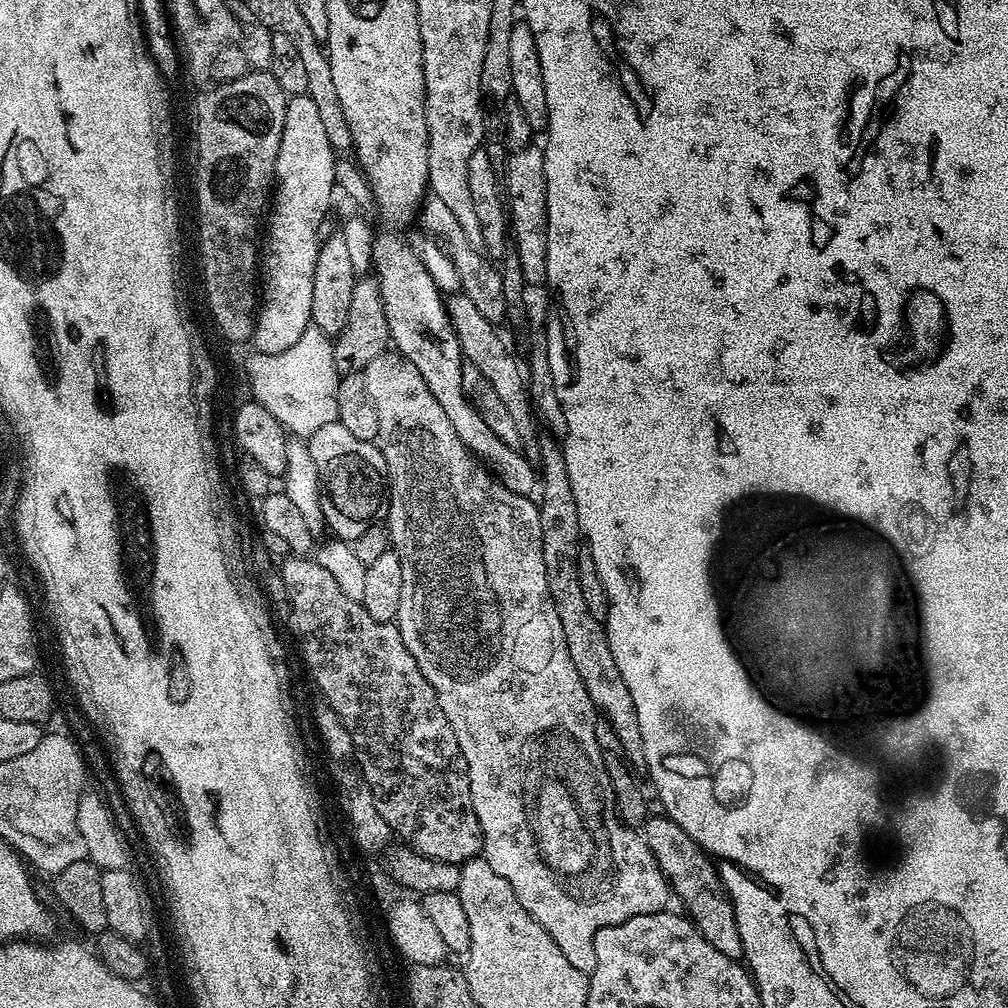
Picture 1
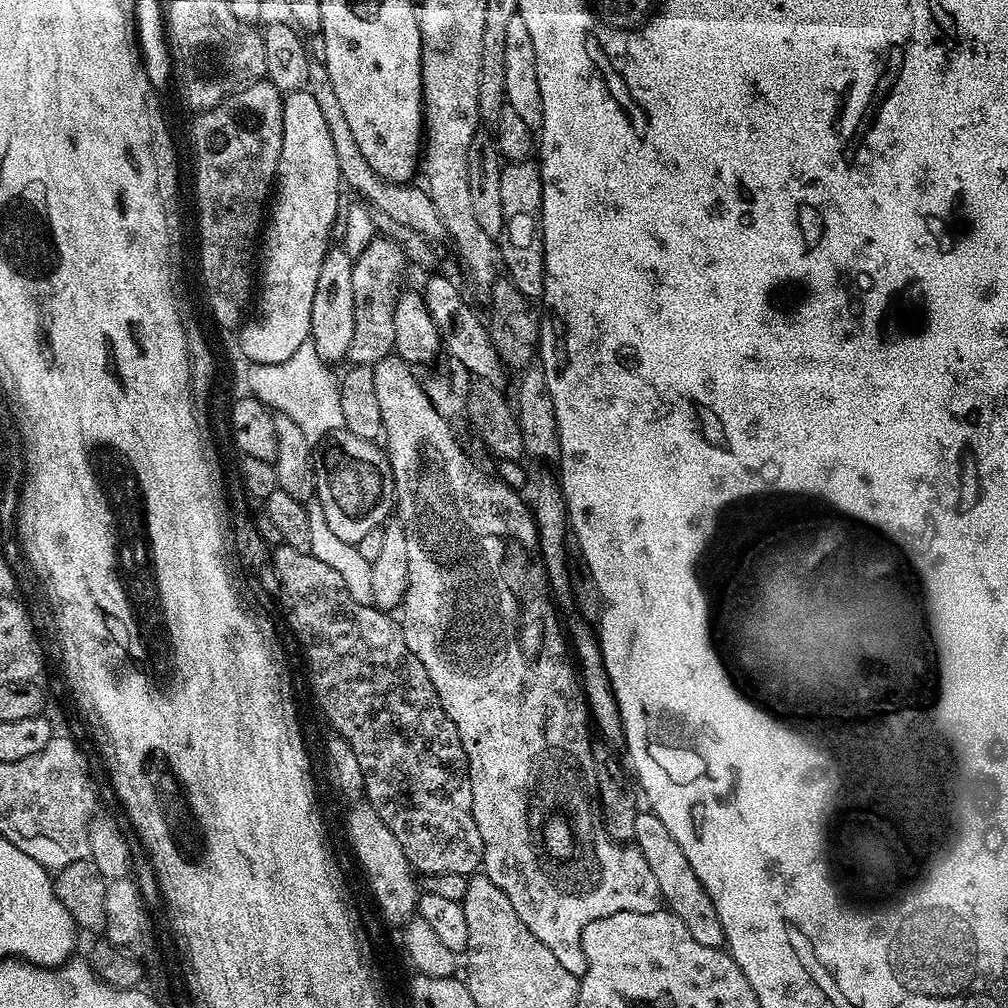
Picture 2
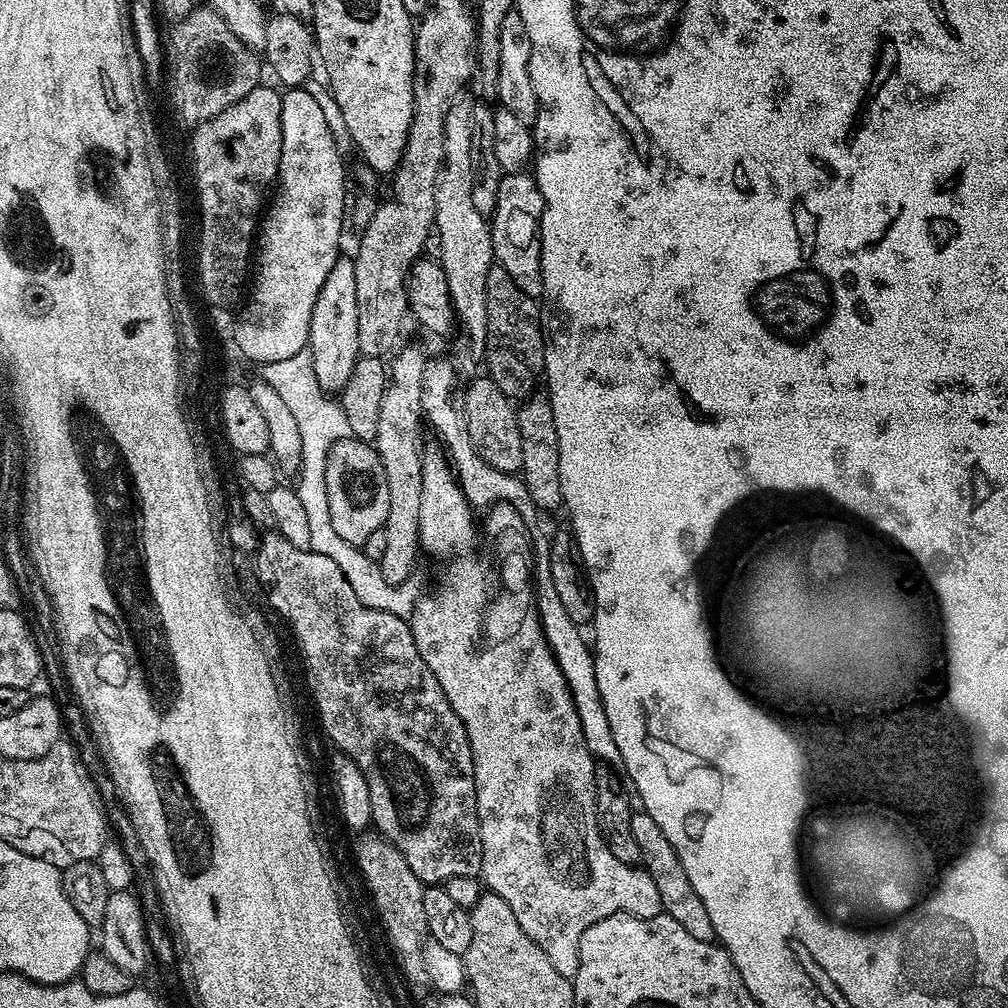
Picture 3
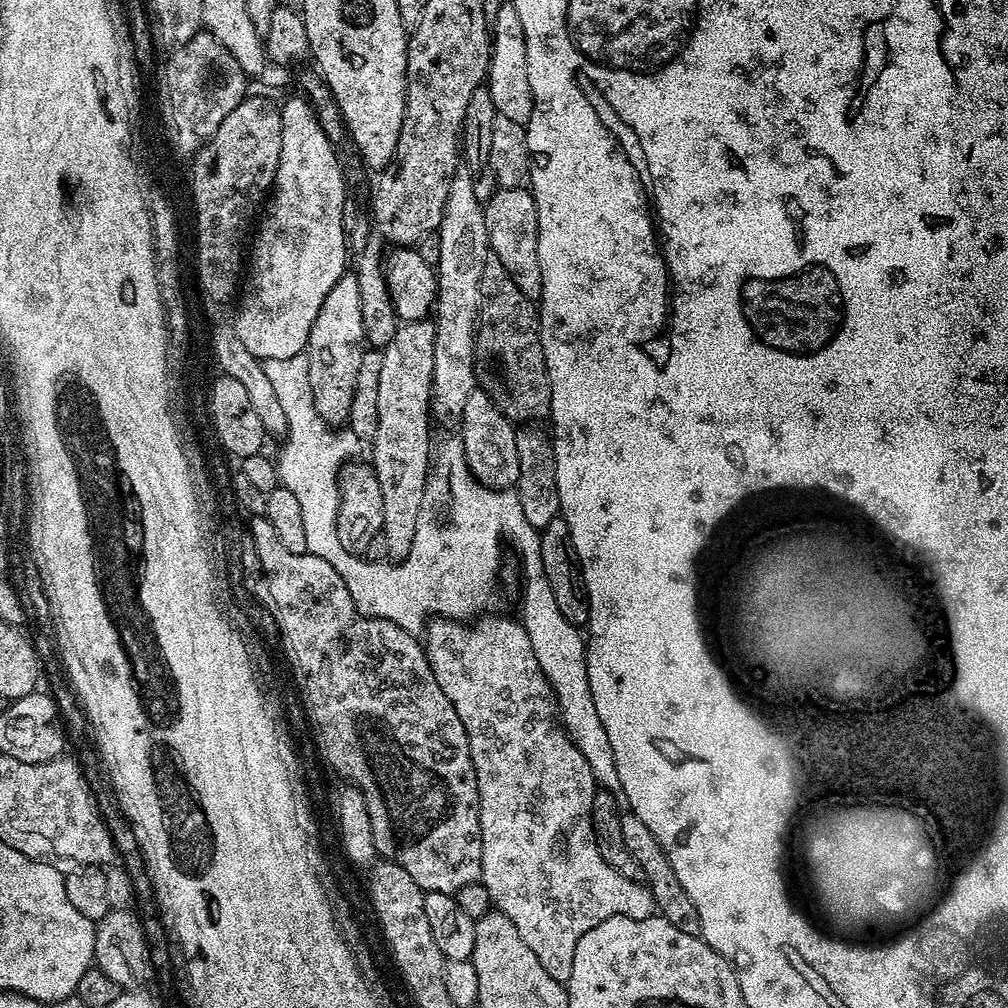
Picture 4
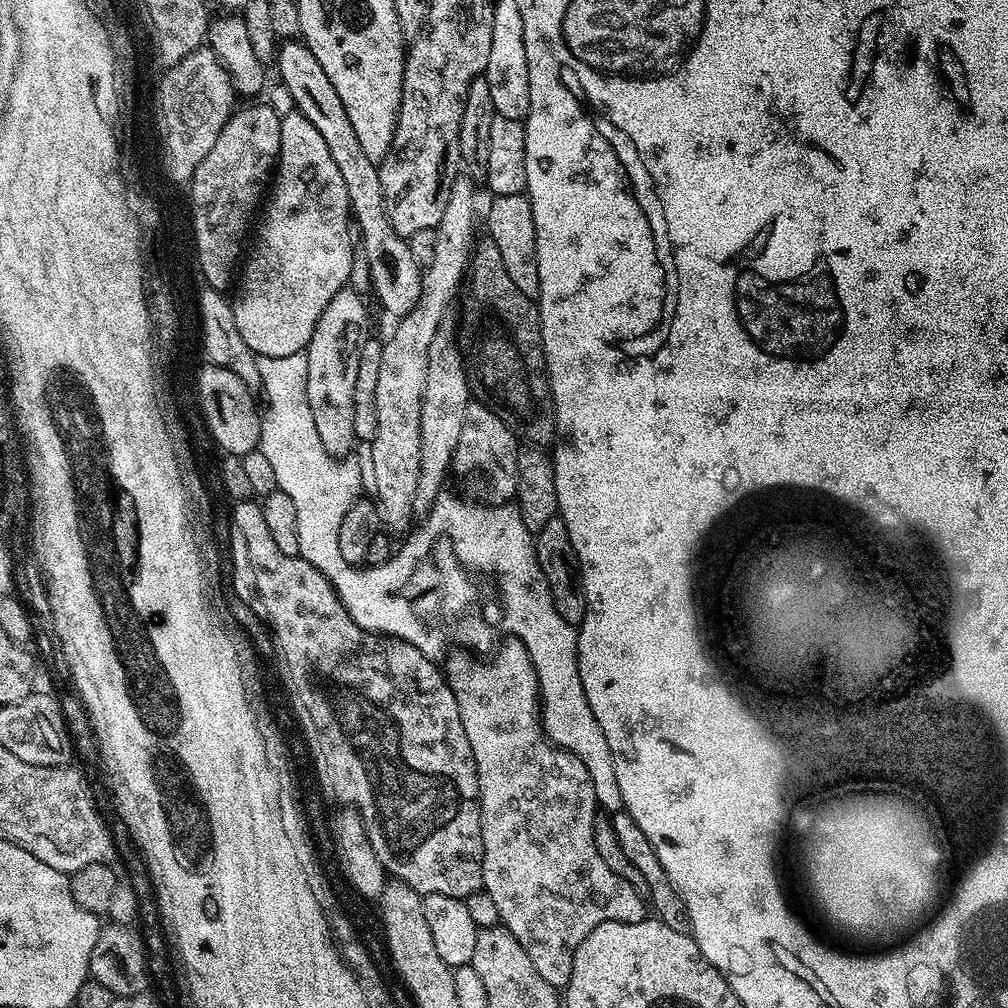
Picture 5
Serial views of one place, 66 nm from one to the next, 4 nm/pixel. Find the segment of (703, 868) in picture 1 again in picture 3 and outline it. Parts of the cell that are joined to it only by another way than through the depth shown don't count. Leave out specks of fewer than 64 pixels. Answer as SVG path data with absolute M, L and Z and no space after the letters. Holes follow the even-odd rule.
M642 810L633 811L632 829L634 830L634 842L638 842L640 851L640 864L645 872L654 878L654 886L658 886L658 898L660 907L674 922L681 924L686 931L694 934L699 940L712 940L716 935L714 926L710 922L710 914L706 914L706 906L702 906L702 898L694 894L694 886L690 886L690 878L686 878L686 870L682 870L682 862L678 862L678 854L666 842L666 834L658 830L658 822L650 818Z

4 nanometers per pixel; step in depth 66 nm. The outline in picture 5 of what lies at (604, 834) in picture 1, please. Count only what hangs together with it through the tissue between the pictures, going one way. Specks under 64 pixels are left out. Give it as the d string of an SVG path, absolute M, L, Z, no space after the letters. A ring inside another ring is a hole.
M515 638L505 639L487 657L487 660L489 659L488 664L479 664L476 661L479 659L468 654L452 655L447 657L449 660L448 668L446 667L446 679L449 687L452 688L453 695L456 696L458 714L462 718L462 730L466 730L466 742L470 742L470 750L474 754L476 773L478 774L480 825L482 826L482 846L484 847L484 857L482 858L483 891L488 892L494 898L500 915L499 923L507 928L510 934L514 934L514 938L518 938L518 942L524 947L526 954L530 954L530 962L534 962L534 970L538 970L538 974L542 974L542 978L546 978L546 982L550 982L552 988L563 990L567 988L570 982L570 970L574 970L574 954L582 942L582 938L586 938L586 934L590 934L590 930L594 930L594 926L598 926L602 922L638 922L645 919L646 900L641 893L634 890L634 886L630 886L630 882L618 878L618 874L614 874L614 870L610 870L610 866L606 866L606 862L602 862L598 850L594 850L592 821L598 815L594 782L590 782L590 774L586 770L586 766L582 766L582 762L577 756L564 751L562 748L557 748L544 735L544 725L540 722L540 685L536 681L536 671L523 642Z

